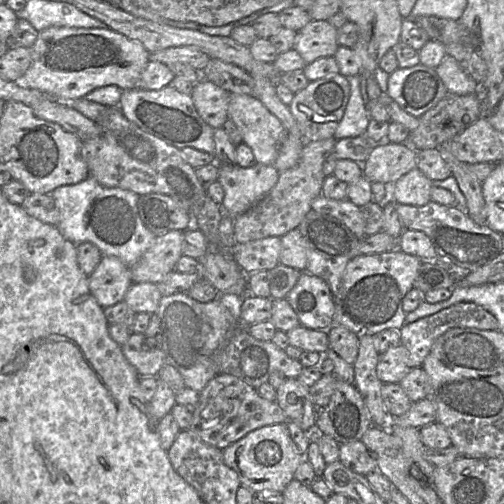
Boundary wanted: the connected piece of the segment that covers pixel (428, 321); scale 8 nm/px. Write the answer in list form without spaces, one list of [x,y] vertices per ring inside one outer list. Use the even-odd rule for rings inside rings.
[[[460,302],[442,309],[437,313],[418,319],[412,323],[405,323],[400,329],[400,344],[408,351],[408,366],[421,367],[424,359],[431,350],[435,340],[451,328],[476,328],[480,330],[498,330],[496,318],[483,307],[472,302]]]

